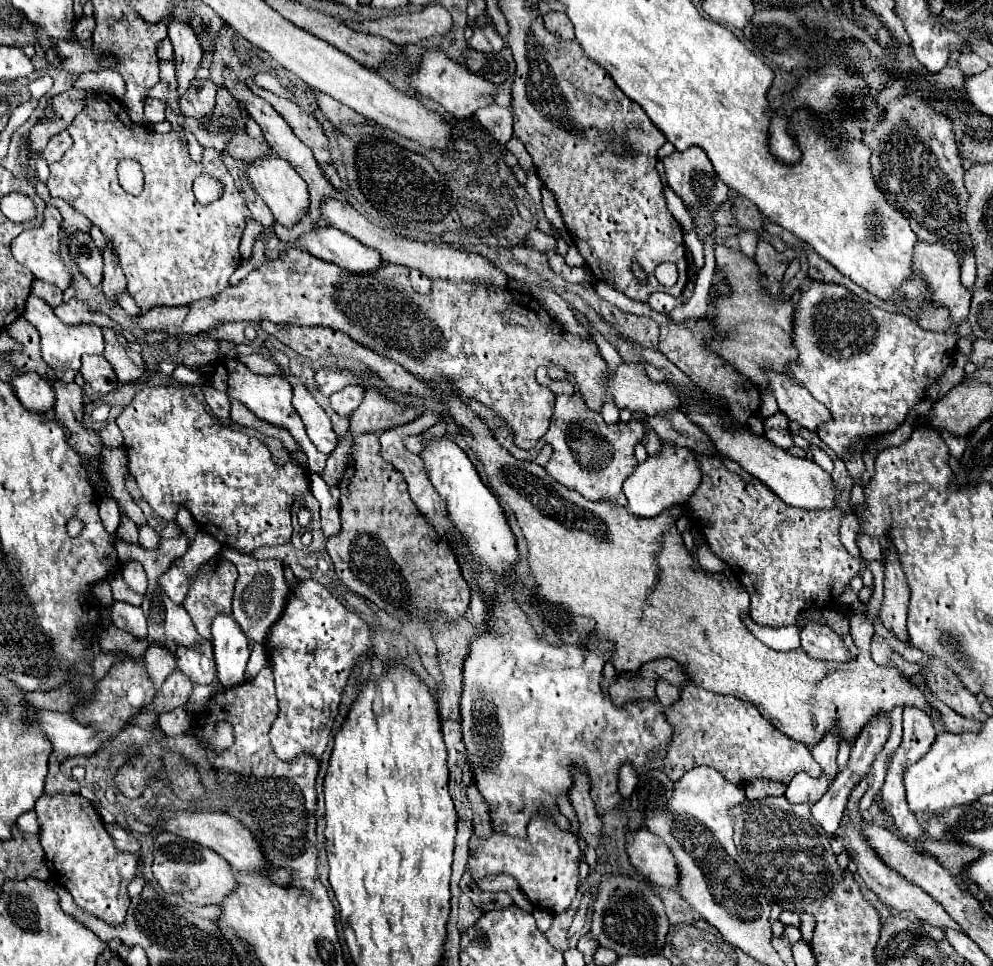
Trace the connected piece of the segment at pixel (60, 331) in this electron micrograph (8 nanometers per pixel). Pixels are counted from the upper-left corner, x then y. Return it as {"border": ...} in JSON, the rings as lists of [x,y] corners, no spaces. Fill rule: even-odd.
{"border":[[[30,294],[26,300],[26,310],[22,314],[30,324],[36,326],[40,332],[40,344],[42,344],[42,358],[50,368],[56,372],[64,372],[68,368],[78,370],[80,368],[80,358],[82,354],[102,354],[104,352],[104,338],[102,338],[102,328],[96,324],[64,324],[52,310],[50,304],[42,302],[36,294]]]}

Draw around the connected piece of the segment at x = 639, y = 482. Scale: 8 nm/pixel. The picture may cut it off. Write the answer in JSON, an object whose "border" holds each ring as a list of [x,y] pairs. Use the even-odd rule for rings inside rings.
{"border":[[[662,442],[660,452],[654,458],[648,458],[644,464],[640,464],[634,470],[634,474],[630,474],[624,482],[624,490],[628,498],[628,512],[642,518],[654,518],[656,514],[664,512],[666,508],[674,504],[684,504],[688,502],[690,494],[698,488],[700,478],[702,478],[700,466],[692,450]]]}

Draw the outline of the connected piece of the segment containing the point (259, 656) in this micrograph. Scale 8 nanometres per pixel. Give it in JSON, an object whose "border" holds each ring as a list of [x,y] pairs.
{"border":[[[254,644],[246,667],[247,678],[254,678],[266,666],[266,662],[268,660],[266,660],[266,654],[264,654],[264,646]]]}

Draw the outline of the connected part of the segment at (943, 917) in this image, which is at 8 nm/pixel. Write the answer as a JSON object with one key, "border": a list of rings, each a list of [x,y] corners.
{"border":[[[864,778],[848,796],[848,804],[846,804],[846,810],[844,810],[843,823],[844,834],[842,834],[842,840],[844,840],[844,848],[848,852],[848,856],[852,858],[852,862],[858,866],[858,874],[862,876],[862,880],[866,882],[866,886],[878,894],[878,898],[888,904],[890,908],[896,908],[896,910],[904,910],[904,912],[914,912],[920,920],[924,922],[930,922],[938,928],[944,928],[944,926],[950,926],[950,928],[960,928],[948,914],[946,910],[934,900],[930,898],[922,888],[914,886],[912,882],[906,882],[900,874],[894,874],[894,870],[888,870],[888,866],[884,866],[884,862],[878,858],[878,854],[874,854],[874,850],[870,850],[870,846],[866,846],[866,838],[862,838],[862,834],[858,834],[858,826],[862,826],[862,814],[860,814],[860,808],[858,808],[858,800],[862,798],[862,794],[868,790],[868,778]]]}

